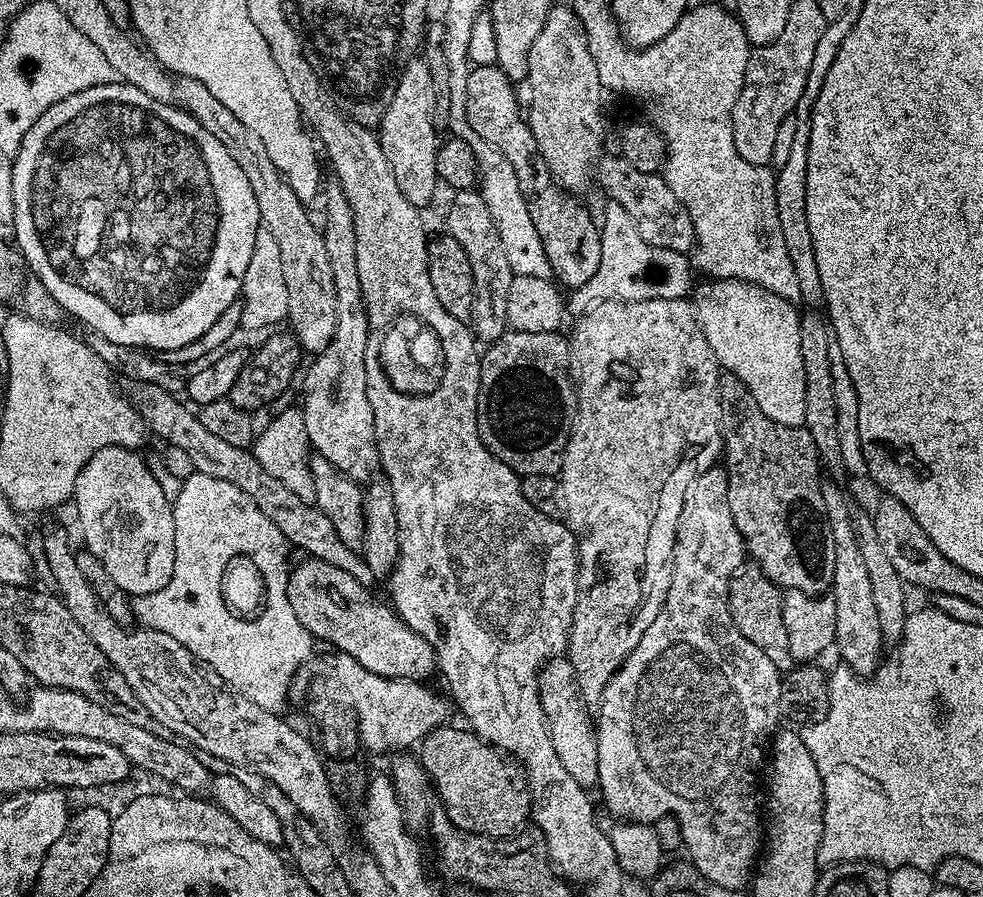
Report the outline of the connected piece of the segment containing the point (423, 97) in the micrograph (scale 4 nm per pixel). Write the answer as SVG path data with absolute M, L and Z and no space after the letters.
M423 58L412 59L407 61L409 64L405 66L400 80L395 81L396 89L390 98L390 106L386 114L379 122L378 135L382 154L386 154L386 162L390 162L390 170L394 170L394 182L398 182L398 190L406 194L406 202L424 210L435 198L436 184L438 185L436 174L438 129L432 118L436 95L428 63Z

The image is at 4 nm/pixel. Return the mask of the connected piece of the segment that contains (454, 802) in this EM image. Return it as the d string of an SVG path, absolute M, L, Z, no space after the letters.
M452 727L436 728L418 745L419 762L428 773L435 795L437 792L444 803L443 811L463 833L492 836L496 840L517 835L532 815L532 795L523 771L509 762L500 749L485 744L467 727Z

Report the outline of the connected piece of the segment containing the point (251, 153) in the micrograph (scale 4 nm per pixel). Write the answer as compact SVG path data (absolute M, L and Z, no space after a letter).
M182 76L175 81L175 86L176 100L203 128L210 130L210 134L214 134L214 138L218 138L222 142L222 146L226 146L226 150L230 150L230 158L234 158L234 162L238 162L238 166L242 166L242 174L246 174L247 180L250 181L250 187L254 190L254 198L258 201L260 223L270 230L270 234L274 234L282 258L282 275L288 291L286 320L287 323L292 323L290 325L292 335L296 337L305 353L315 354L326 350L326 346L330 346L330 342L334 338L336 287L334 286L334 274L330 274L330 258L326 258L326 242L323 231L318 227L317 221L315 224L308 217L309 209L298 198L298 194L294 194L294 190L290 190L290 186L284 175L278 170L278 166L274 166L274 162L270 162L270 154L266 150L266 145L258 139L258 134L254 134L254 130L250 130L250 126L243 124L223 102L218 102L218 98L214 98L214 94L210 94L210 90L206 90L206 86L202 86L202 82Z

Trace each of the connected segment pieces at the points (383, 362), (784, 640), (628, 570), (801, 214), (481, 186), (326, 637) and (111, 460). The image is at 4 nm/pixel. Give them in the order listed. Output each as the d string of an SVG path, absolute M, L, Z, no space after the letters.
M405 314L393 320L383 336L384 341L378 344L380 365L384 367L386 378L394 390L403 396L424 396L433 392L444 373L444 351L432 327L416 316Z
M755 562L745 563L729 580L728 609L742 638L754 642L754 646L758 646L758 650L762 650L762 654L766 654L766 658L770 658L770 662L774 662L774 666L782 674L792 671L794 661L790 654L790 637L782 622L782 589L779 584L766 578L766 574Z
M687 299L678 300L602 300L592 305L579 317L580 320L570 331L568 350L568 368L572 371L572 382L576 390L576 414L574 427L568 436L568 445L564 451L564 461L558 473L558 491L562 505L562 519L574 534L576 553L580 555L580 575L576 577L576 605L572 615L572 631L568 634L566 655L576 675L576 685L585 705L599 705L602 694L610 678L622 666L622 654L632 644L626 630L626 620L638 600L638 568L640 564L648 566L648 544L652 536L652 524L658 518L662 498L672 492L678 500L686 498L686 486L698 478L705 470L713 467L722 456L722 429L720 426L720 399L718 386L722 369L702 334L696 320L693 305Z
M844 8L843 15L828 21L822 38L818 38L818 46L814 49L814 62L810 62L810 78L806 78L806 90L802 90L802 98L798 98L798 106L794 113L796 117L794 143L790 145L790 155L786 157L786 163L775 169L774 202L778 202L778 223L782 226L786 254L790 254L790 262L794 264L794 274L798 274L800 294L805 301L812 300L815 296L817 299L817 289L820 286L818 262L814 262L814 244L810 242L810 224L806 222L806 150L810 146L812 107L818 98L818 90L822 90L822 82L826 82L826 73L834 63L842 42L846 42L846 34L850 34L859 13L859 9Z
M447 63L449 72L450 110L448 111L448 123L451 133L461 138L470 146L476 160L478 191L490 212L490 218L494 219L495 229L502 241L502 248L509 259L510 268L515 276L534 276L551 279L552 267L549 259L546 258L545 246L538 235L538 230L534 227L534 220L530 217L528 203L525 195L522 194L518 183L518 176L514 171L514 166L506 159L506 154L491 145L486 138L481 138L475 133L474 128L468 121L468 103L466 102L466 84L469 82L471 67L469 65L462 68L455 68L451 63Z
M311 558L302 560L304 561L297 568L295 565L289 571L288 597L298 622L302 622L302 626L306 626L309 634L319 643L321 640L322 643L332 647L329 649L350 654L350 658L354 658L358 662L358 666L366 666L366 670L370 670L374 674L382 674L386 678L424 682L429 679L427 676L431 672L437 671L436 655L430 642L426 642L426 638L422 638L422 634L410 630L410 626L406 626L406 622L396 613L395 608L389 606L385 601L384 605L382 601L375 600L371 596L372 592L367 587L360 585L345 570L340 570L338 567L330 565L329 562Z
M106 446L102 450L98 450L98 454L94 454L94 458L90 458L90 462L86 462L86 466L78 474L74 493L76 512L80 515L80 532L84 535L83 547L92 552L94 558L98 558L98 562L102 562L102 566L106 566L106 574L110 574L110 578L114 578L114 582L118 582L118 586L122 586L122 590L132 598L154 594L154 590L162 590L162 586L166 586L166 582L170 582L170 578L174 574L174 514L172 513L172 500L170 496L164 493L159 478L148 469L147 462L139 456L140 454L139 451L123 448L122 446Z

